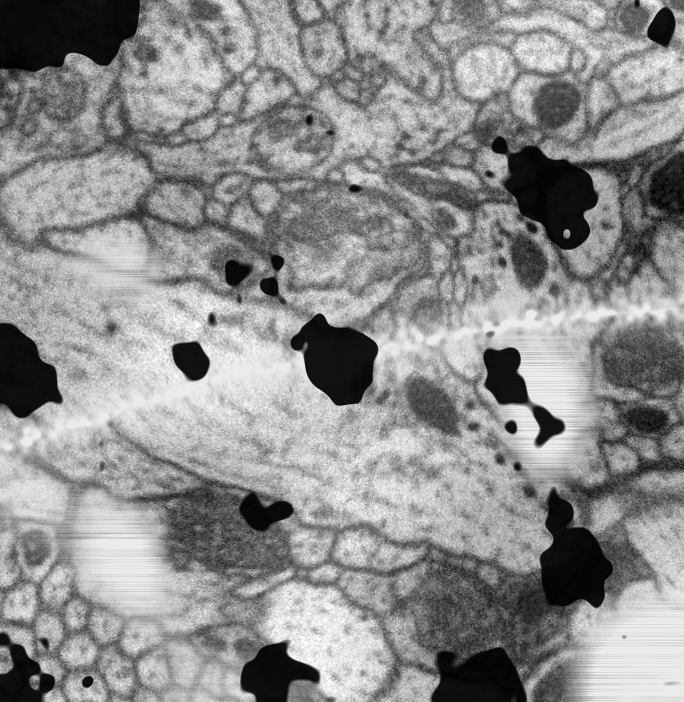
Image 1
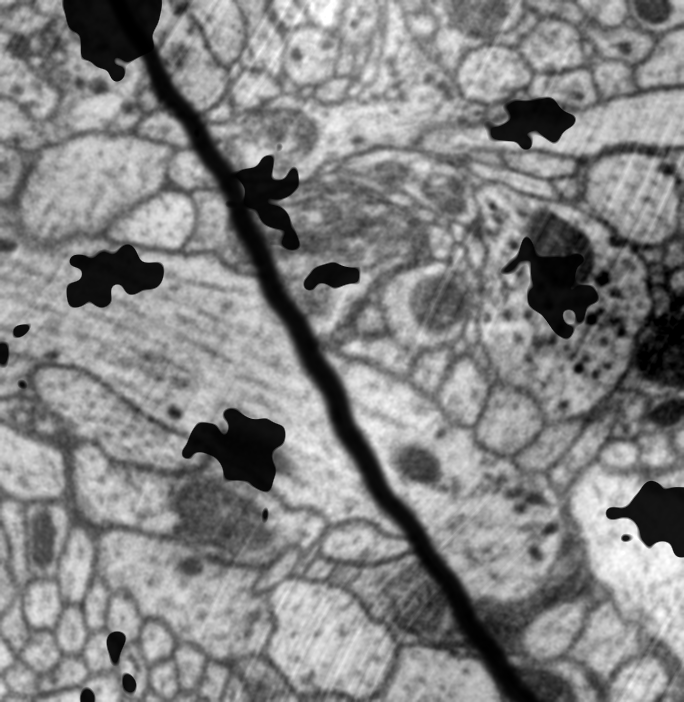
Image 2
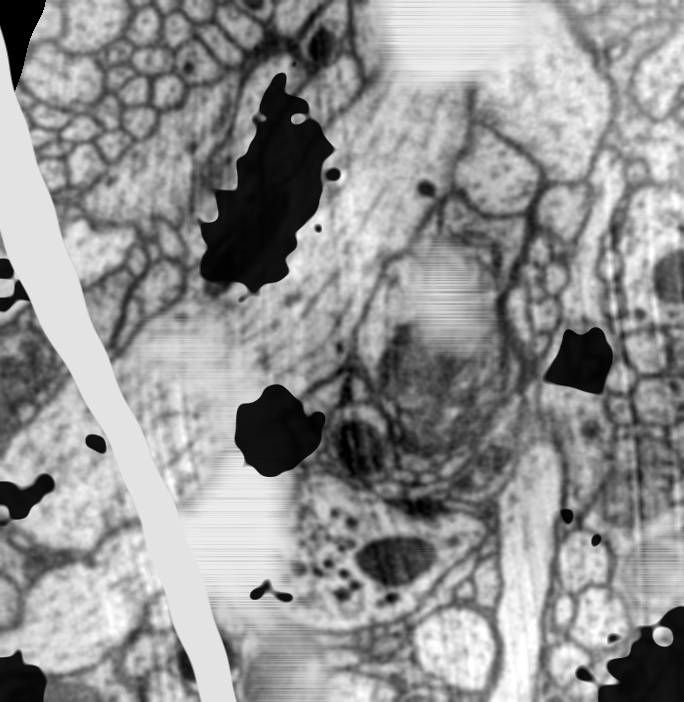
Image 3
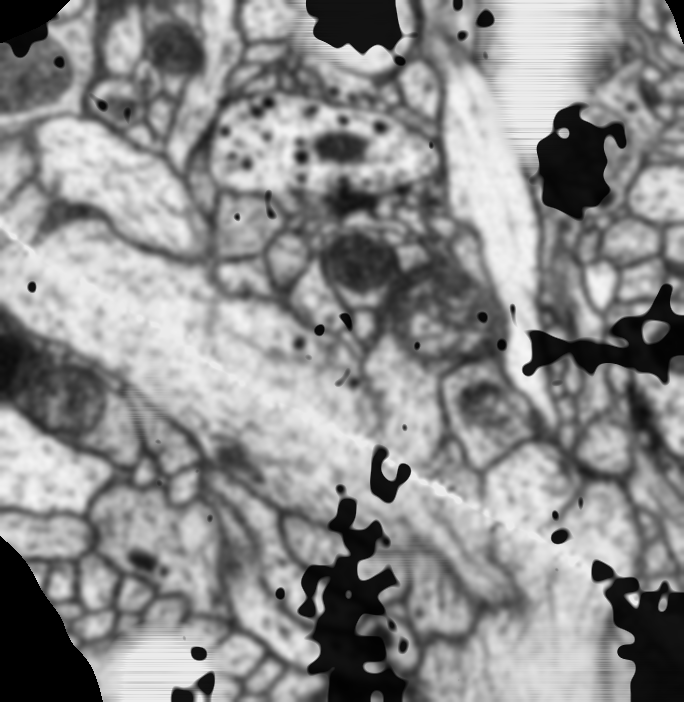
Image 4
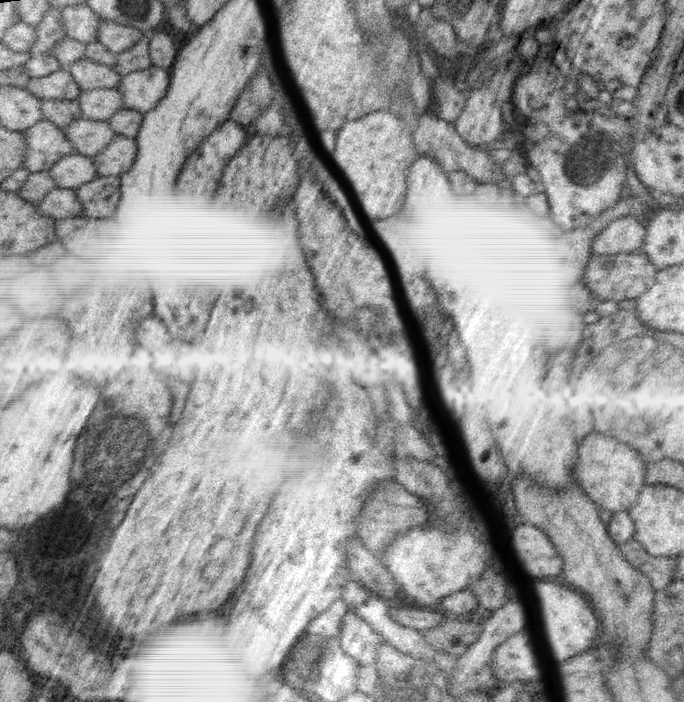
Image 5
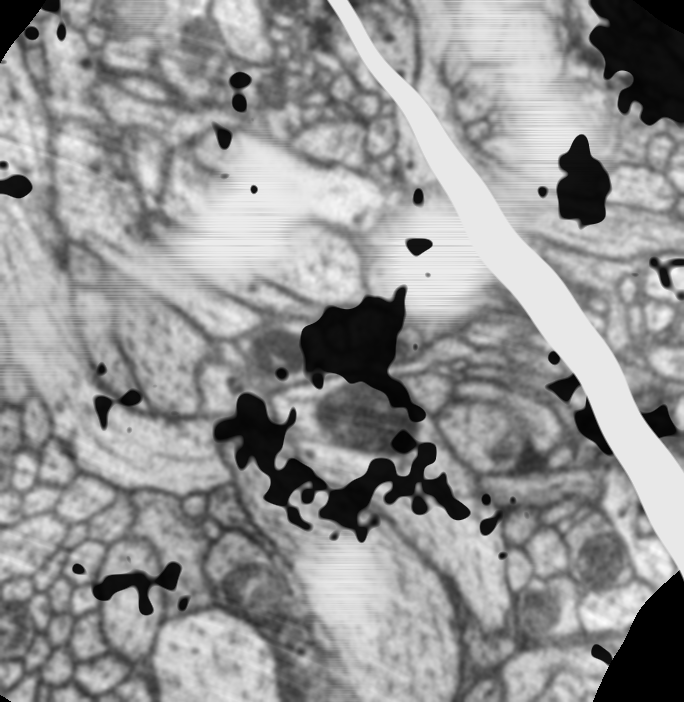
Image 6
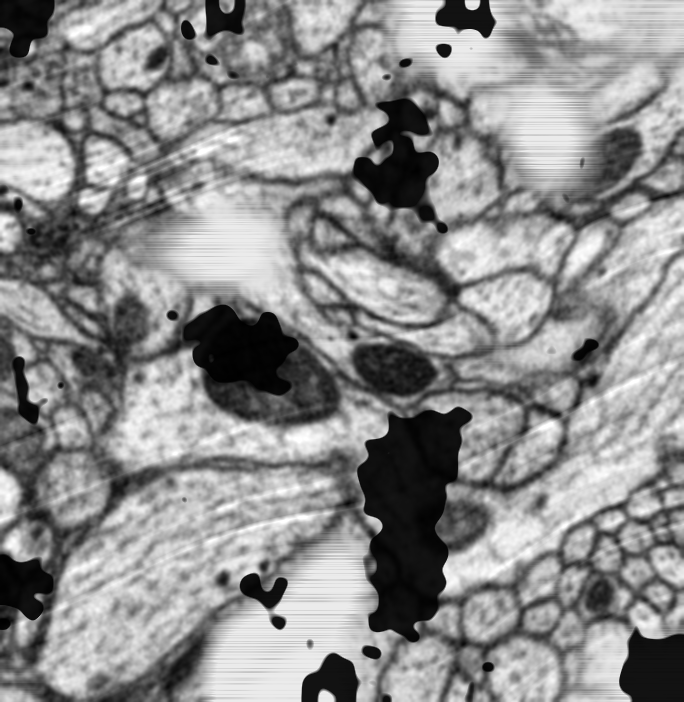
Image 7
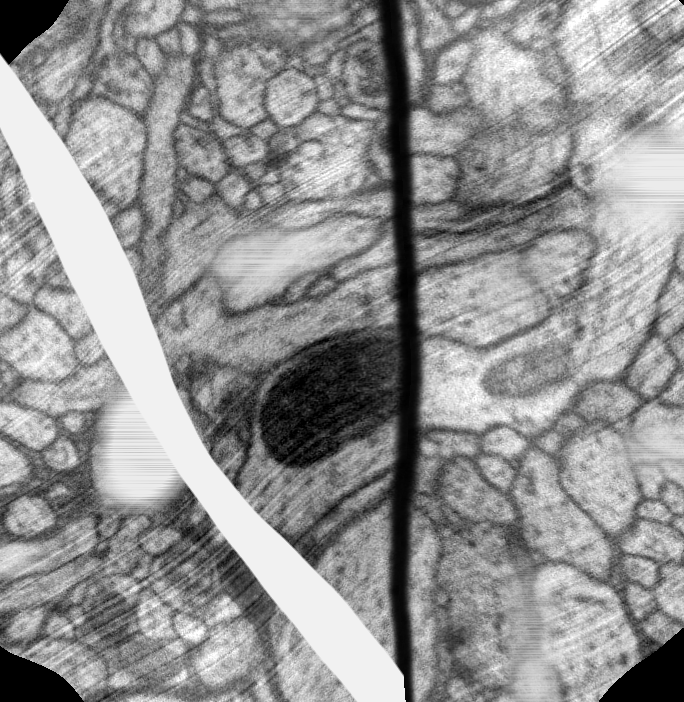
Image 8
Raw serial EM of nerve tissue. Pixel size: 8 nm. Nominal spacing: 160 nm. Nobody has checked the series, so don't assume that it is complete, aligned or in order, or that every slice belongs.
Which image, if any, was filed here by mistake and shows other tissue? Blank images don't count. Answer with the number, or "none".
none

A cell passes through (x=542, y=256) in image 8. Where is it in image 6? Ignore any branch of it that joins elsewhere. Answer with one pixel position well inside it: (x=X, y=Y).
(x=95, y=314)

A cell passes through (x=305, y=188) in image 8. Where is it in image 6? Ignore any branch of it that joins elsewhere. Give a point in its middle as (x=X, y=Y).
(x=345, y=142)

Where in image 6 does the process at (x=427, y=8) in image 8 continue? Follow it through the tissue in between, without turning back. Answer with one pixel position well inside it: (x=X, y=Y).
(x=130, y=56)

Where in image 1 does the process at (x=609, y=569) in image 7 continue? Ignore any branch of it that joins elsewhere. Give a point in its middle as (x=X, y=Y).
(x=80, y=652)

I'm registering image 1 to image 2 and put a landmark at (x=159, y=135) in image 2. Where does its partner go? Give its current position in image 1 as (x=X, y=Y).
(x=120, y=161)

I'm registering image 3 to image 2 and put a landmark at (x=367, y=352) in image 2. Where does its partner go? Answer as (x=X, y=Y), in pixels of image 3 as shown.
(x=337, y=385)

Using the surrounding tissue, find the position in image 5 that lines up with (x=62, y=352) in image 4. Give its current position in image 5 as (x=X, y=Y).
(x=134, y=500)

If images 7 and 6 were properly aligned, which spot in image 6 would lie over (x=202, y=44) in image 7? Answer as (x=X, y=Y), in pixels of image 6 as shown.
(x=632, y=142)

